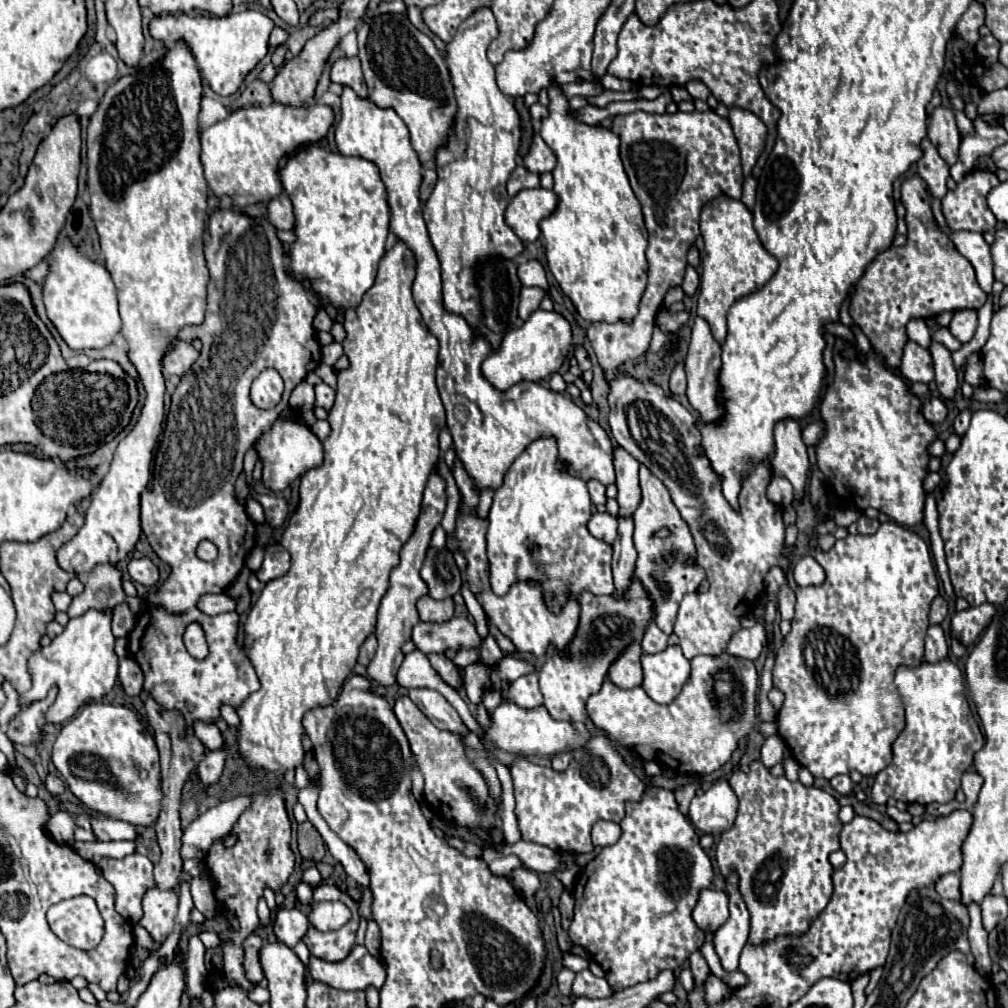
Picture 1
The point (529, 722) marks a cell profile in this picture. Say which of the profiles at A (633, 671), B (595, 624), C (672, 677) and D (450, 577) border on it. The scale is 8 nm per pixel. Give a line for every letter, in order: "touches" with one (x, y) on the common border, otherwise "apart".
A: apart
B: touches (551, 716)
C: apart
D: apart

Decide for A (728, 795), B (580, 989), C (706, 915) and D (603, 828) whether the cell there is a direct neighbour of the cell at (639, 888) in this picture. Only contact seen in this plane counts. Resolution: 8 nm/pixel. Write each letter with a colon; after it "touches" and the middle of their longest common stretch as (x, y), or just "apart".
A: touches (694, 826)
B: touches (608, 983)
C: touches (694, 907)
D: touches (617, 840)

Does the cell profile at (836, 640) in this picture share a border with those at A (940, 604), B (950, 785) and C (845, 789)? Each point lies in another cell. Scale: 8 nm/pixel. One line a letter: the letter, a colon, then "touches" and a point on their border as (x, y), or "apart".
A: touches (930, 607)
B: touches (904, 711)
C: touches (839, 774)

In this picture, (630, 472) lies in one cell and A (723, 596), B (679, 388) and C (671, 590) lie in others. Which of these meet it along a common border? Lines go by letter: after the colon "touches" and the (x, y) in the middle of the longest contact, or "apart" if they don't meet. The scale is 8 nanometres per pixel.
A: touches (629, 453)
B: apart
C: touches (638, 490)

